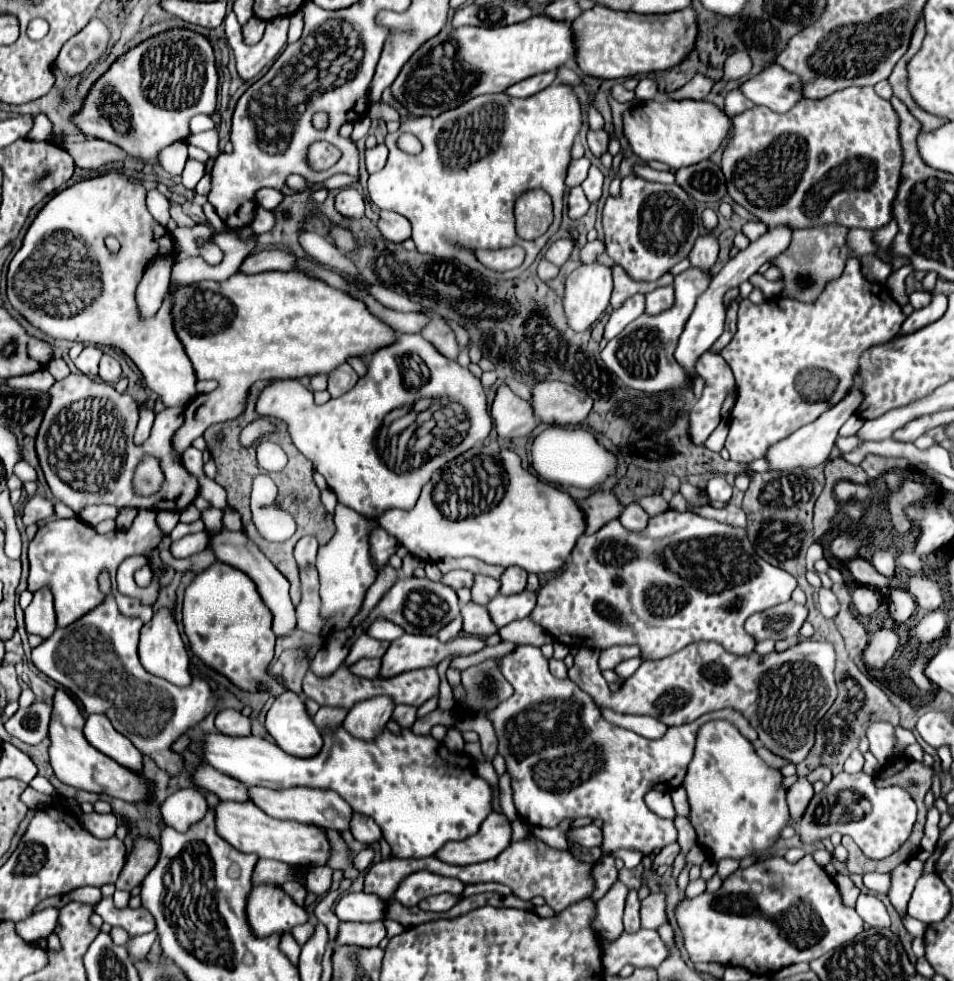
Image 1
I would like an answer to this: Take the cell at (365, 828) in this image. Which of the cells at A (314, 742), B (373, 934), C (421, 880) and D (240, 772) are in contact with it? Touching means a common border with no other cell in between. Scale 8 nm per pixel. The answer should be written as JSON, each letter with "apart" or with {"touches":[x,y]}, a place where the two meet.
{"A":"apart","B":"apart","C":"apart","D":{"touches":[372,819]}}

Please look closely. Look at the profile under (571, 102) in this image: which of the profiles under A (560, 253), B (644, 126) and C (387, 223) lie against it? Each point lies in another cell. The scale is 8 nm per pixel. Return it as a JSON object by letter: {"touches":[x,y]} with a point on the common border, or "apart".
{"A":{"touches":[544,248]},"B":"apart","C":{"touches":[400,215]}}

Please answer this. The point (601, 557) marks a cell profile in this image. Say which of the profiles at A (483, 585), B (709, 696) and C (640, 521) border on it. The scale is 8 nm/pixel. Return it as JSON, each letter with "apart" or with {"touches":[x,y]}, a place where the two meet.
{"A":{"touches":[492,598]},"B":{"touches":[697,641]},"C":{"touches":[633,530]}}

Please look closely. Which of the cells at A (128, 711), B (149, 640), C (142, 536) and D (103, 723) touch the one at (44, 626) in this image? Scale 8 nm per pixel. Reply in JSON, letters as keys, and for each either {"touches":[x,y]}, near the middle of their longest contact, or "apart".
{"A":{"touches":[50,634]},"B":"apart","C":{"touches":[53,603]},"D":"apart"}

